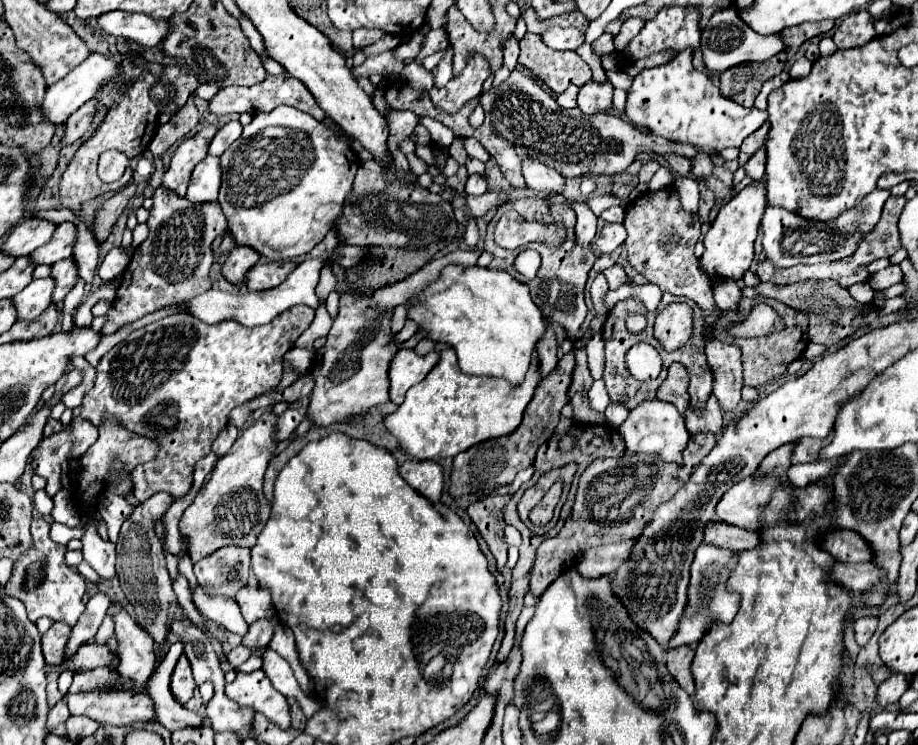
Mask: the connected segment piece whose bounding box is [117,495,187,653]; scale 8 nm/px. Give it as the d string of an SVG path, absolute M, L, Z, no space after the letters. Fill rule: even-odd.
M153 495L151 499L143 501L139 507L135 507L133 515L123 523L117 541L117 577L121 581L121 589L135 609L137 625L141 625L141 629L145 629L153 637L159 653L167 651L165 641L167 635L171 633L171 623L187 617L171 589L171 577L165 567L165 555L155 535L155 523L171 505L173 499L161 499L159 495Z

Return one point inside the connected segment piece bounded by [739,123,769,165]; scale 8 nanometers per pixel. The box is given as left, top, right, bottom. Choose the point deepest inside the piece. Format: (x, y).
(755, 140)

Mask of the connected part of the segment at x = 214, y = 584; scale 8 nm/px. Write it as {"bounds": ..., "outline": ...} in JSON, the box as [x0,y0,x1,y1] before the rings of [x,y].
{"bounds":[193,545,251,597],"outline":[[[229,545],[195,563],[193,571],[207,593],[235,597],[235,593],[247,585],[249,563],[251,553],[247,547]]]}

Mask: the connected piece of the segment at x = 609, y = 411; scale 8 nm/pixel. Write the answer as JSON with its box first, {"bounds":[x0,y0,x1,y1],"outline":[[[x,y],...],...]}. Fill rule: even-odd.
{"bounds":[605,403,629,427],"outline":[[[609,403],[609,407],[605,409],[607,423],[613,425],[613,427],[619,427],[619,425],[625,421],[627,415],[629,415],[629,409],[625,409],[625,407],[619,405],[619,403]]]}

